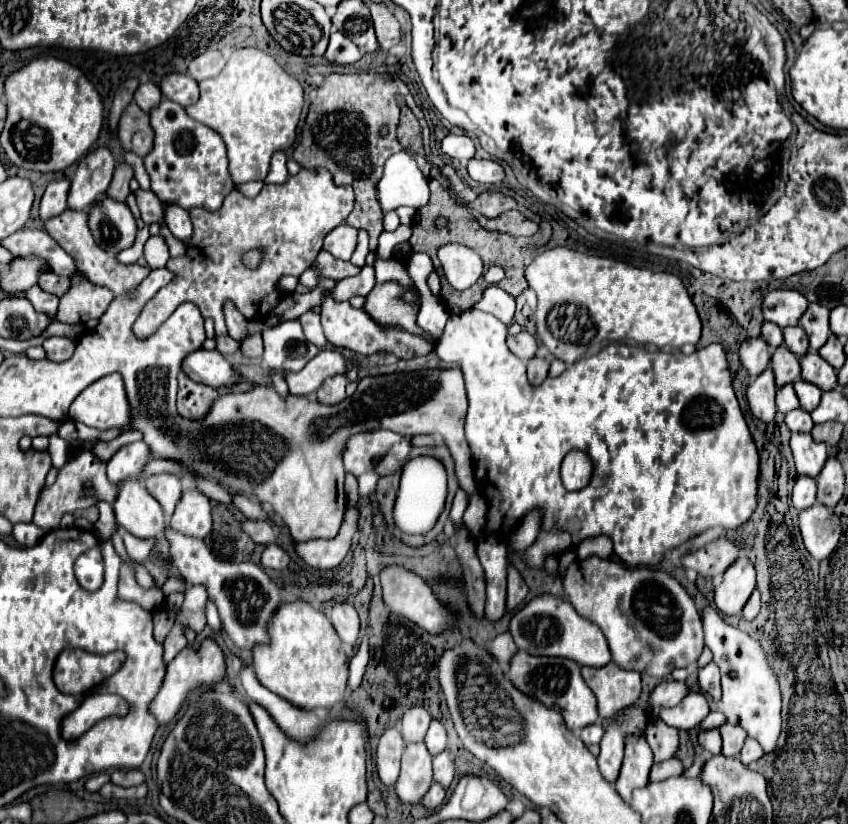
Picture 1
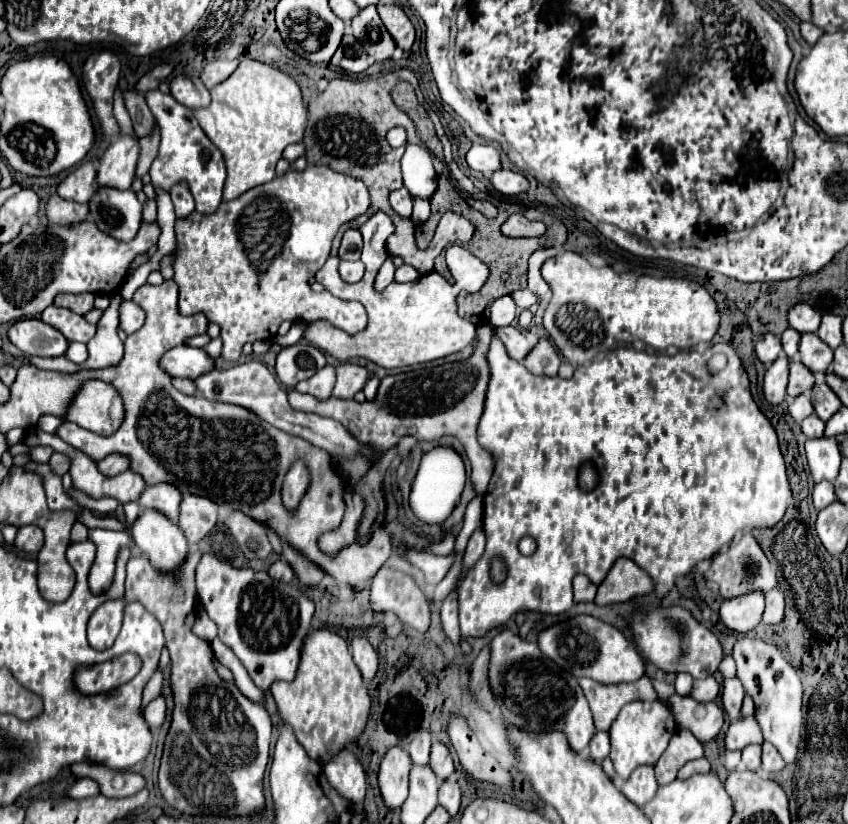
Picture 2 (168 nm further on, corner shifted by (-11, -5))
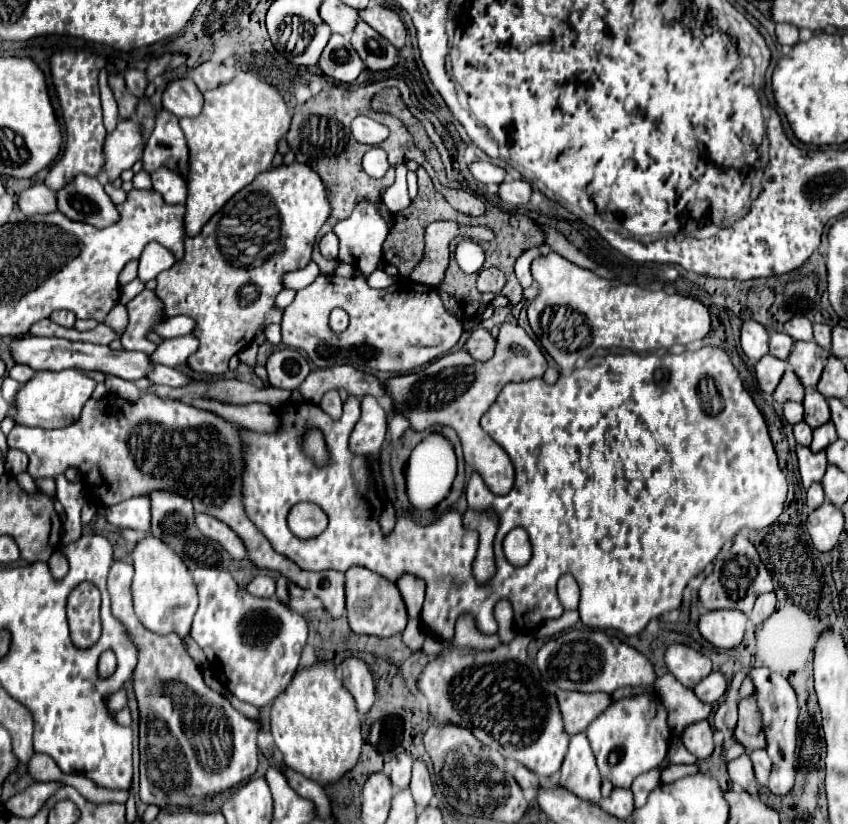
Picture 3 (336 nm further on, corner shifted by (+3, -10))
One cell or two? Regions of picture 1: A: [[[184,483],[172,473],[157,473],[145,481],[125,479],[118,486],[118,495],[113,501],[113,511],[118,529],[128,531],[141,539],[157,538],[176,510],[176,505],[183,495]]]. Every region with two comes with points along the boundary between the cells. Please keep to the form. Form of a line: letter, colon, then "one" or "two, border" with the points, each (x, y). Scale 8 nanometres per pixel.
A: two, border (144, 481), (144, 487), (160, 505), (164, 520), (167, 523)

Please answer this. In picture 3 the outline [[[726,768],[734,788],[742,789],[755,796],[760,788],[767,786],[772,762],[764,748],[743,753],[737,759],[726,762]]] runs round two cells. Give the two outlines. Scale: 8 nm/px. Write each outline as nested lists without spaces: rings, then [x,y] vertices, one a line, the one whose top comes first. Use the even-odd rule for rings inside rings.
[[[766,748],[749,752],[749,758],[754,767],[754,775],[760,788],[766,787],[772,769],[772,762]]]
[[[743,753],[737,759],[726,762],[726,768],[728,769],[728,777],[732,781],[734,788],[742,789],[755,796],[760,791],[760,786],[756,781],[754,775],[754,767],[749,758],[749,753]]]

